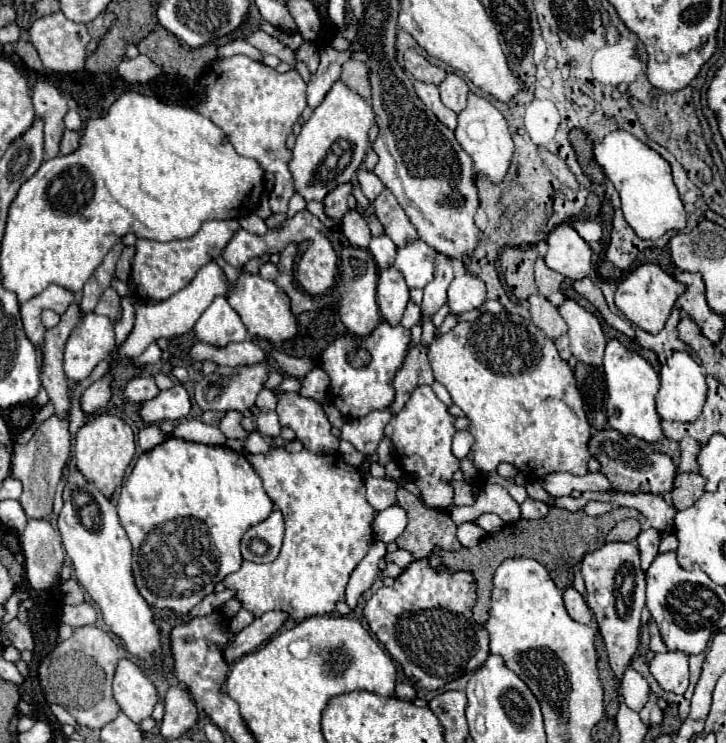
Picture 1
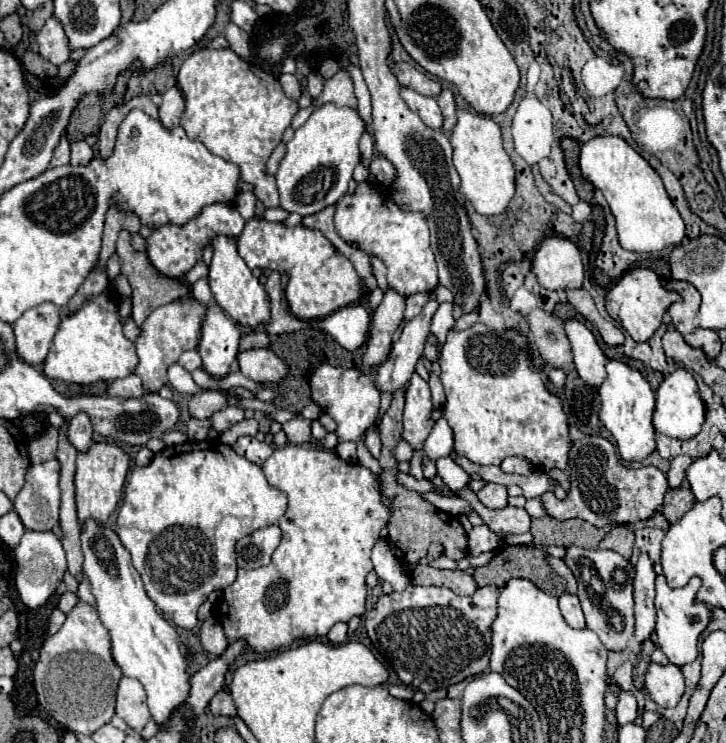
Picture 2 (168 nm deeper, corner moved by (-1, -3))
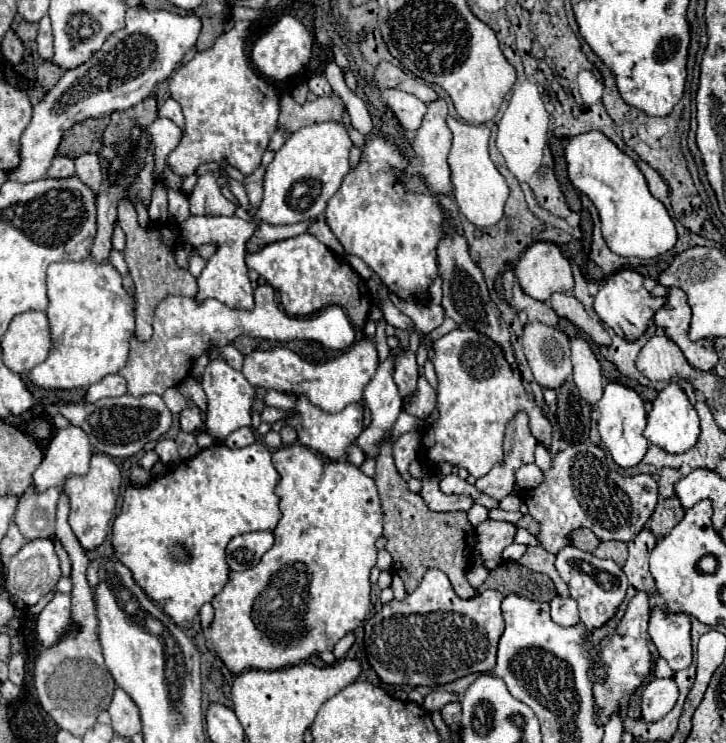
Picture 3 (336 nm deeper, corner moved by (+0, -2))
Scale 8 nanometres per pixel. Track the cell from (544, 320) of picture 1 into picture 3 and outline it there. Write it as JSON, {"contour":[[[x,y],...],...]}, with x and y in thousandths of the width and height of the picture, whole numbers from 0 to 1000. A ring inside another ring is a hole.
{"contour":[[[731,432],[720,443],[720,470],[745,521],[770,524],[787,505],[784,454],[767,440]]]}

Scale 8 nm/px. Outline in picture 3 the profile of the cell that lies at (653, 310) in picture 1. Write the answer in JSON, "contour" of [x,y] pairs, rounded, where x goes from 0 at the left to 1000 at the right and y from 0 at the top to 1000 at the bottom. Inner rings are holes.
{"contour":[[[855,362],[847,367],[833,384],[828,384],[822,400],[820,400],[820,421],[828,427],[833,437],[839,437],[847,448],[850,443],[858,445],[858,454],[864,459],[877,459],[888,445],[894,432],[899,429],[902,419],[919,408],[916,400],[899,400],[888,386],[886,386],[886,370],[880,370],[872,362]]]}

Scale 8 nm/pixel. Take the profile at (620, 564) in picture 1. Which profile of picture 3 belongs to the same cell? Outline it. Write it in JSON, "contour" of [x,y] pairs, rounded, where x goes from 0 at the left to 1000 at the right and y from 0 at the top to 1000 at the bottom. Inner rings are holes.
{"contour":[[[781,734],[767,744],[764,760],[767,760],[775,782],[781,782],[787,803],[798,814],[798,830],[800,830],[800,838],[806,841],[806,847],[811,847],[811,849],[825,847],[847,830],[847,825],[853,822],[853,814],[858,812],[861,798],[864,798],[864,774],[847,755],[825,752],[817,744]]]}

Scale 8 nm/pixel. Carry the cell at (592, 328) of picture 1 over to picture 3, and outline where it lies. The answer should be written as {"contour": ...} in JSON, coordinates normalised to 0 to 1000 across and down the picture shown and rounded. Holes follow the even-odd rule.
{"contour":[[[803,454],[787,456],[787,472],[789,472],[789,478],[787,478],[789,513],[792,513],[800,534],[820,548],[825,534],[831,532],[833,510],[828,502],[828,491],[811,467],[811,459]]]}

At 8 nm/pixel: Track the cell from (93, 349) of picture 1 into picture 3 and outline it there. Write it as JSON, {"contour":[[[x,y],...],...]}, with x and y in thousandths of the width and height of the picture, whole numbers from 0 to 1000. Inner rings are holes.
{"contour":[[[120,346],[112,354],[73,354],[65,362],[65,427],[70,435],[70,448],[79,448],[67,480],[43,497],[40,510],[59,524],[103,524],[123,521],[136,515],[145,505],[161,502],[178,478],[178,456],[186,451],[186,424],[183,424],[183,400],[169,389],[164,367],[153,354],[131,354]]]}

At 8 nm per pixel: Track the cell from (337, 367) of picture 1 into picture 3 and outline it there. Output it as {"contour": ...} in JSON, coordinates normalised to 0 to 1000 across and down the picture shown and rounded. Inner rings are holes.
{"contour":[[[415,532],[406,545],[409,556],[404,561],[395,561],[395,569],[409,577],[412,594],[437,610],[453,615],[453,618],[470,618],[475,612],[475,602],[489,596],[494,583],[500,580],[500,542],[483,542],[467,556],[448,556],[437,545],[431,545],[423,532]]]}

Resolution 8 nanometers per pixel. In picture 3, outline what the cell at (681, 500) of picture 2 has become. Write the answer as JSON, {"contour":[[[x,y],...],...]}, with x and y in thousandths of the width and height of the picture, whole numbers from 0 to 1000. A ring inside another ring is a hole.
{"contour":[[[930,666],[921,669],[921,672],[908,669],[908,677],[905,677],[902,690],[899,690],[899,699],[894,704],[894,712],[905,723],[913,723],[941,699],[941,693],[944,693],[944,685],[941,685],[938,674]]]}

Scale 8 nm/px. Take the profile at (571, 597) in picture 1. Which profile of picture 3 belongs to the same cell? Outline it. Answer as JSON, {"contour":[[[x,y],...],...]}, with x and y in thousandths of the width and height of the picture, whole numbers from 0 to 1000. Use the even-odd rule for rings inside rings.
{"contour":[[[764,803],[759,809],[759,833],[767,841],[787,844],[798,838],[798,825],[795,825],[795,809],[787,803]]]}

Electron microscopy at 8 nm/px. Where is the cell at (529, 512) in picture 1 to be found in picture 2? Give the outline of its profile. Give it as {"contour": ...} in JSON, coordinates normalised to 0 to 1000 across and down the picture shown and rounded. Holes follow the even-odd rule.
{"contour":[[[642,654],[631,662],[634,670],[645,673],[650,678],[650,684],[664,694],[667,705],[680,716],[686,719],[689,724],[697,724],[702,719],[719,719],[719,716],[727,716],[730,713],[730,694],[725,692],[722,684],[705,684],[705,681],[697,681],[691,686],[675,686],[669,681],[664,681],[656,670],[656,665]]]}

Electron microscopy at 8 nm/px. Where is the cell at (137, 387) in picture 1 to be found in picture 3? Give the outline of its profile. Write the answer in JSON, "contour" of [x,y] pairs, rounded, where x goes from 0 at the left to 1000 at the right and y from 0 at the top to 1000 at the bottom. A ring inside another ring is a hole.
{"contour":[[[164,502],[147,505],[139,515],[131,515],[120,524],[120,542],[131,542],[145,534],[167,534],[175,529],[175,513]]]}

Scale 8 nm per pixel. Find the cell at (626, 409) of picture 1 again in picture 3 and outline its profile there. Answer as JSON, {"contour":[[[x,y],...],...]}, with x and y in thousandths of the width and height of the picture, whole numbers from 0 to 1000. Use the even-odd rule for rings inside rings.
{"contour":[[[839,513],[833,518],[831,534],[822,542],[822,550],[825,550],[825,567],[822,567],[825,583],[844,620],[853,629],[875,629],[877,623],[883,623],[894,602],[894,594],[886,588],[886,580],[891,572],[891,556],[888,556],[888,540],[883,537],[883,532],[853,513]]]}

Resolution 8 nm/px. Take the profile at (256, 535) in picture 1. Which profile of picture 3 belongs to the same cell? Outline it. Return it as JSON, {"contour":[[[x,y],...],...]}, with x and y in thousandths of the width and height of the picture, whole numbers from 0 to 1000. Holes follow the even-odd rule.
{"contour":[[[373,715],[326,720],[313,734],[313,758],[321,769],[340,769],[360,755],[360,750],[376,736],[376,731],[379,723]]]}

